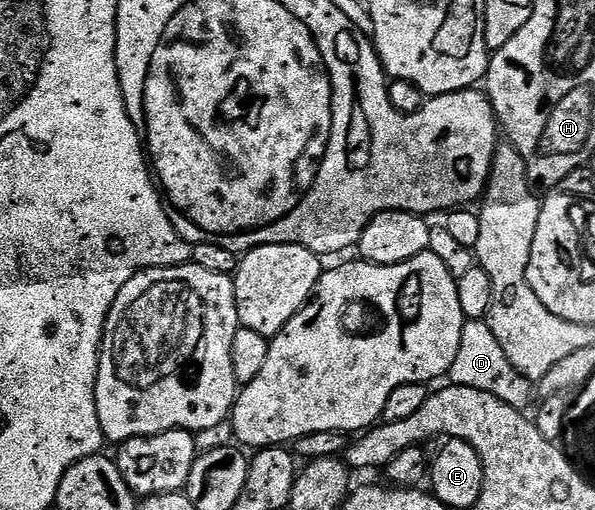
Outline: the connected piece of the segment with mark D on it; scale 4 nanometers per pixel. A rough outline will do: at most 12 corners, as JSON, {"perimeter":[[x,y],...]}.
{"perimeter":[[468,319],[454,386],[488,392],[525,412],[532,381],[509,360],[488,321]]}

